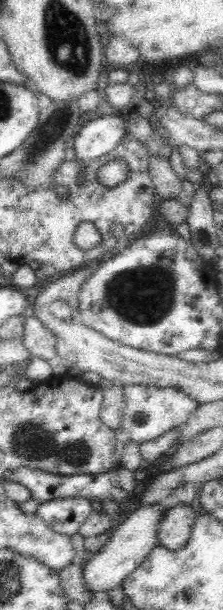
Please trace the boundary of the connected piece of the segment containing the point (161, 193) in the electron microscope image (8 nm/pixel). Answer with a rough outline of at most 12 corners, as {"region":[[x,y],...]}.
{"region":[[149,155],[155,195],[174,200],[183,183],[170,162]]}

